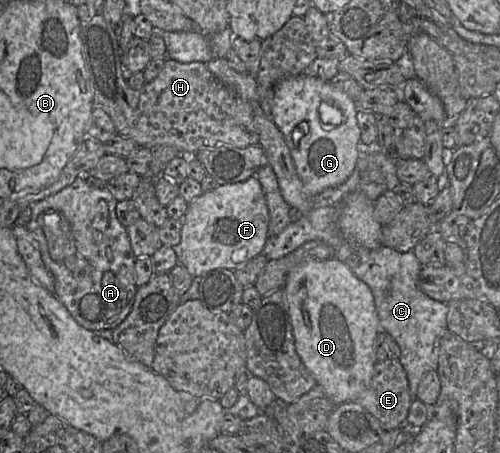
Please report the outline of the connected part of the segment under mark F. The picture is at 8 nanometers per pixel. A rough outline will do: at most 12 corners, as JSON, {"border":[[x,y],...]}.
{"border":[[256,176],[189,203],[179,264],[192,277],[263,253],[267,201]]}

